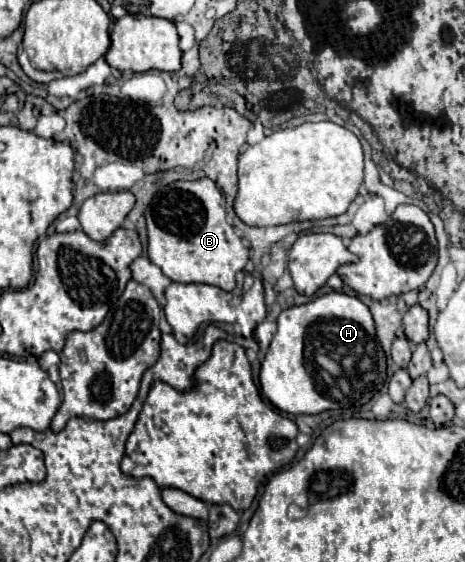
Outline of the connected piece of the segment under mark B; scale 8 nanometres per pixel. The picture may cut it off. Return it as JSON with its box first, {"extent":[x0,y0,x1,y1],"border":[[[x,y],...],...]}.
{"extent":[146,179,250,291],"border":[[[212,179],[176,181],[158,191],[146,209],[146,225],[148,225],[148,257],[162,269],[166,277],[170,277],[176,283],[206,283],[220,287],[224,291],[232,291],[236,287],[234,277],[238,271],[246,267],[250,249],[226,223],[226,199]]]}

